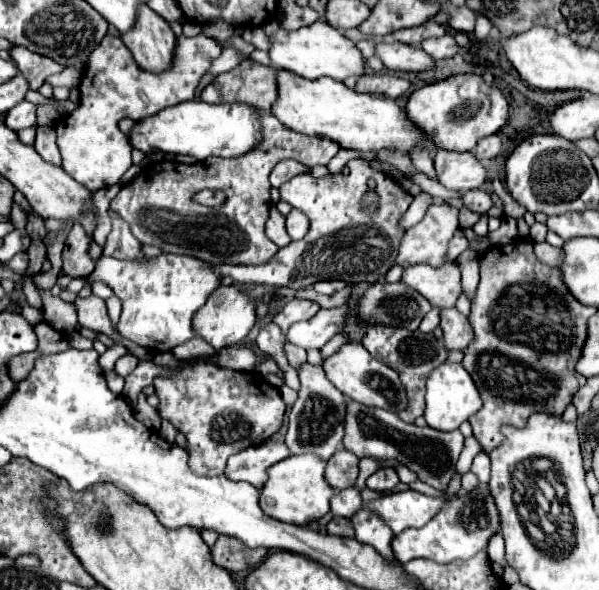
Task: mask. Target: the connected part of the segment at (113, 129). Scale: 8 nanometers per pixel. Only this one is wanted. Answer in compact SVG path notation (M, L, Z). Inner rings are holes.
M199 34L195 38L177 38L177 66L157 78L145 72L127 46L113 36L105 36L89 56L89 68L81 78L81 104L69 116L55 122L57 146L63 152L63 169L91 192L113 186L133 166L131 144L119 130L121 118L147 118L163 108L193 100L195 88L209 68L209 62L221 54L221 46Z

